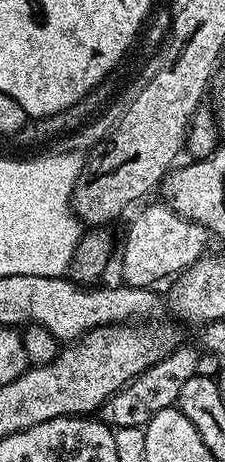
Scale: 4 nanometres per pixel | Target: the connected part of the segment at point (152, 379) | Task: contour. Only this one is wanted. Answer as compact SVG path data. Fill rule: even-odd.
M182 346L171 349L159 362L152 364L140 376L136 376L128 384L124 384L106 403L101 406L100 418L107 426L115 431L134 430L144 428L156 412L164 412L164 408L175 405L180 396L180 388L184 388L187 380L199 373L198 366L199 351L190 346ZM198 353L198 354L197 354Z

